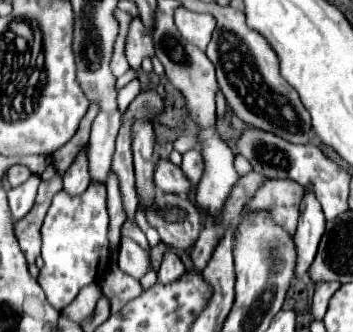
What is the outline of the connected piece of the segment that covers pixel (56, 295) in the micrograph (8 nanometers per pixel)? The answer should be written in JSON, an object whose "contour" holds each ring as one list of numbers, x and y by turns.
{"contour":[[90,185,86,193,78,197,70,197,64,191,54,195,42,225,44,267,38,275,38,283,54,309,62,311,82,287,96,283,108,269,108,221,106,185]]}

